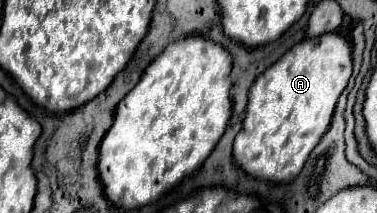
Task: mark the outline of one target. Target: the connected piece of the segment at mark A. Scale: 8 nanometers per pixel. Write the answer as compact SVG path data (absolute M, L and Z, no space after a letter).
M338 33L304 39L268 67L250 87L242 129L234 139L236 165L260 181L290 183L326 133L336 101L352 75L352 49Z

